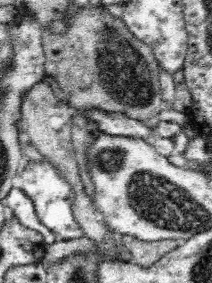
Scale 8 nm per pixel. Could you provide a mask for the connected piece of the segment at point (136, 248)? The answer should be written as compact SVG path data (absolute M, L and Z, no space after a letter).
M123 235L121 244L126 247L133 256L133 264L149 266L154 264L158 259L162 259L166 253L176 249L180 245L178 240L140 240L134 236Z

